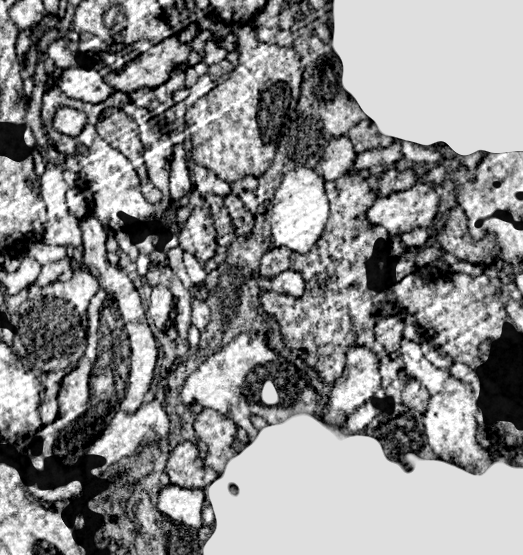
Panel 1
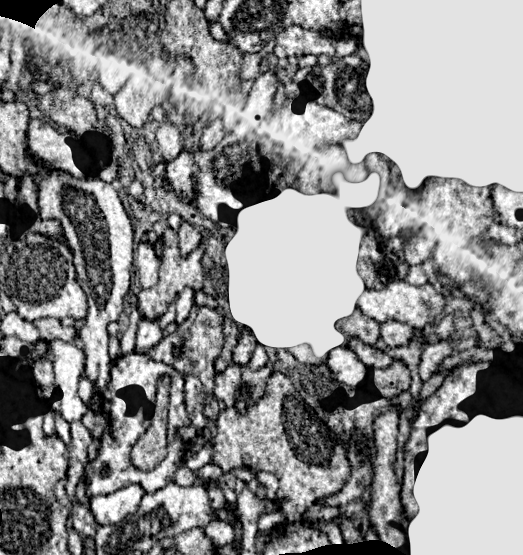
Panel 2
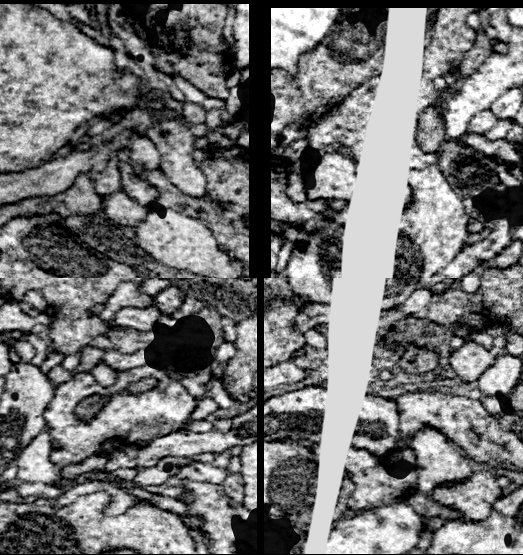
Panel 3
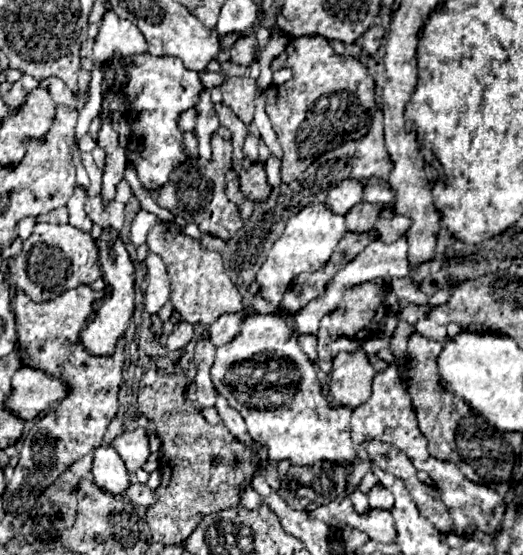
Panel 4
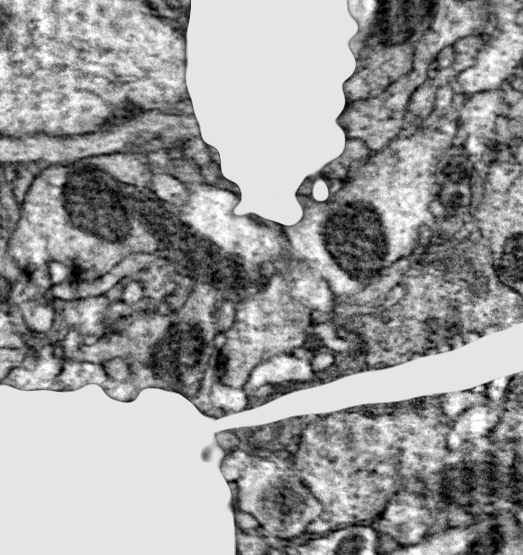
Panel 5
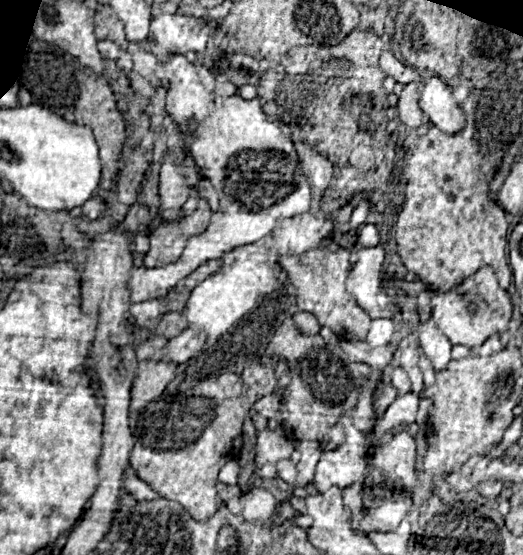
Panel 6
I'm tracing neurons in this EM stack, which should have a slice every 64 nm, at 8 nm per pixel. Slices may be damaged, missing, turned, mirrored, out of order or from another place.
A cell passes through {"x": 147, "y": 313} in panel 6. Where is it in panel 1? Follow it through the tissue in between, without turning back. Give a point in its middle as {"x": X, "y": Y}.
{"x": 394, "y": 182}

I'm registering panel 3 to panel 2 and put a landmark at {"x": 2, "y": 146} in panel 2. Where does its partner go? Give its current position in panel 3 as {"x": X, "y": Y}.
{"x": 450, "y": 499}

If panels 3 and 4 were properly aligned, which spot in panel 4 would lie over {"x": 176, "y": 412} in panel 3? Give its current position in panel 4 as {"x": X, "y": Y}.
{"x": 145, "y": 173}

